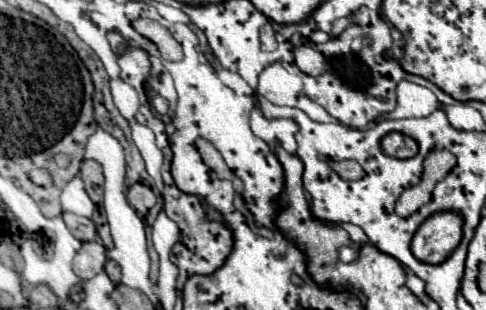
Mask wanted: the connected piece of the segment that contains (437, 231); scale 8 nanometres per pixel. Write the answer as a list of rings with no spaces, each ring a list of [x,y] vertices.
[[[435,212],[415,232],[411,252],[427,264],[443,262],[461,242],[463,218],[457,212]]]

